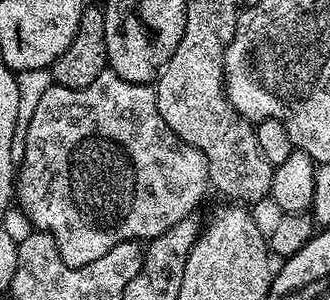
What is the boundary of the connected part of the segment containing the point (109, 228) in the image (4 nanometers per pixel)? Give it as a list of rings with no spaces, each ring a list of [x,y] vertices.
[[[104,71],[96,82],[92,82],[83,88],[65,88],[56,83],[51,83],[48,90],[40,97],[40,103],[36,105],[36,114],[32,114],[32,122],[24,130],[26,136],[26,149],[20,152],[20,167],[16,172],[16,204],[22,213],[30,219],[31,225],[37,231],[44,232],[55,242],[58,254],[66,265],[72,268],[80,268],[108,254],[112,246],[116,246],[125,240],[137,240],[149,242],[154,237],[164,234],[176,222],[180,222],[185,216],[195,211],[194,207],[206,196],[206,188],[211,187],[210,171],[204,154],[194,145],[184,142],[164,122],[164,118],[158,109],[158,94],[150,84],[133,84],[124,78],[120,78],[112,71]]]

